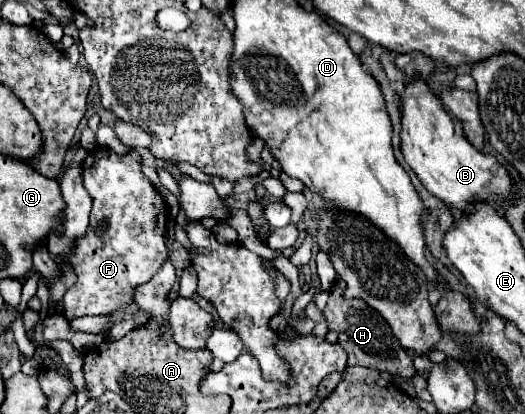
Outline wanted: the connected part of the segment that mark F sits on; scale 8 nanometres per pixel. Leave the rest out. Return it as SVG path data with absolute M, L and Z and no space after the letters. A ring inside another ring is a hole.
M96 147L88 151L88 157L82 163L84 169L84 187L94 199L94 207L90 213L88 231L74 241L72 255L68 255L68 263L76 273L76 283L64 293L64 317L68 321L82 315L108 315L128 307L134 301L134 289L146 281L164 265L168 259L166 249L166 229L168 229L168 207L158 189L146 179L142 173L142 159L136 149L126 155L114 153L110 147Z

